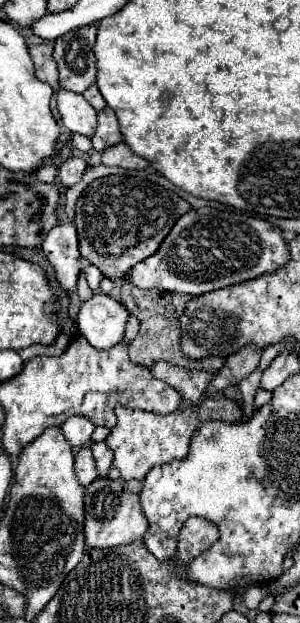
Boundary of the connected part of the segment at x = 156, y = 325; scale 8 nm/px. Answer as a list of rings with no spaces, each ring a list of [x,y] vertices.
[[[130,278],[124,280],[122,286],[122,304],[138,316],[140,320],[140,332],[130,344],[130,360],[140,364],[140,366],[150,366],[156,360],[166,360],[176,366],[184,368],[196,368],[196,370],[206,370],[206,372],[218,372],[220,366],[224,364],[224,358],[210,356],[204,360],[192,360],[180,352],[180,326],[178,326],[178,316],[182,314],[186,302],[192,300],[188,294],[170,294],[170,292],[160,292],[160,290],[138,290]]]

